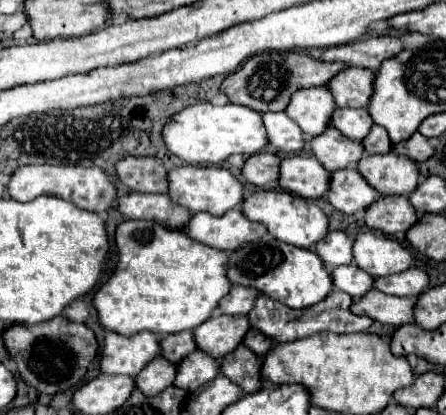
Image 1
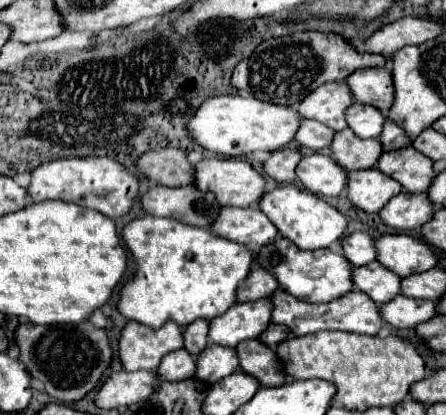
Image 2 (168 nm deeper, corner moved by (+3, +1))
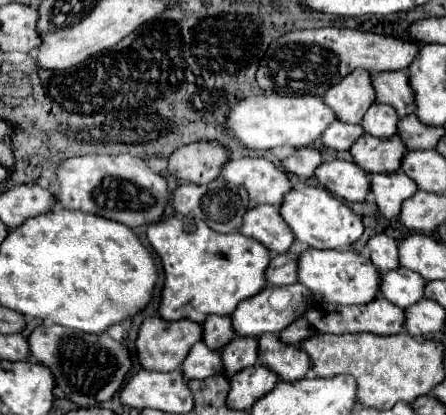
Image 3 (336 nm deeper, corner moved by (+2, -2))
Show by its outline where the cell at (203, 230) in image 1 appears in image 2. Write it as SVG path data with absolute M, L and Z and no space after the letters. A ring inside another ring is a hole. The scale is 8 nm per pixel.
M230 206L222 208L216 222L212 224L212 232L252 248L262 248L264 244L270 244L278 236L274 224L260 208L230 208Z

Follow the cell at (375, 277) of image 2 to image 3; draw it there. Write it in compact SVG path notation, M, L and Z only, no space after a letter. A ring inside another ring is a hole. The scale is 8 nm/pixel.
M399 267L395 271L381 273L379 293L393 305L405 309L423 297L423 287L425 287L425 281L421 279L421 275Z

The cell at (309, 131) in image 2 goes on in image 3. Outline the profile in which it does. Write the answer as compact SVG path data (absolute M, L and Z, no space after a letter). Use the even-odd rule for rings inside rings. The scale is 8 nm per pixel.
M331 123L321 133L321 143L333 151L347 151L357 137L365 131L361 125L347 125L347 123Z

